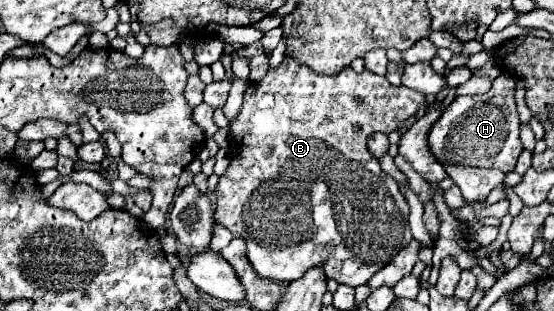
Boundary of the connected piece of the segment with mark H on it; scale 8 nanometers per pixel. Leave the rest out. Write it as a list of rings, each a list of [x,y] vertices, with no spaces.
[[[502,73],[494,79],[492,87],[484,95],[456,97],[442,117],[432,125],[428,133],[430,153],[444,165],[462,167],[492,167],[504,173],[514,171],[516,159],[522,151],[520,121],[514,103],[514,77]]]

